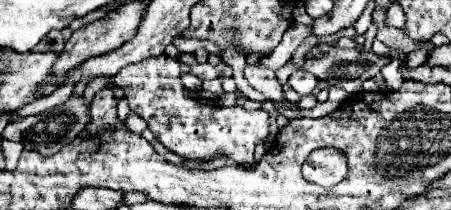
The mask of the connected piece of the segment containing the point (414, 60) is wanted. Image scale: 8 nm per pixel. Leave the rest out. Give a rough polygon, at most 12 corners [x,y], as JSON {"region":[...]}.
{"region":[[430,42],[419,47],[408,55],[406,67],[414,70],[427,58]]}

